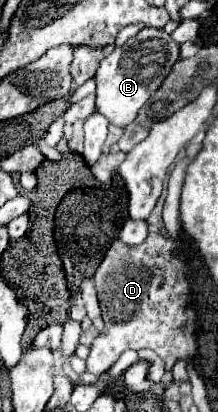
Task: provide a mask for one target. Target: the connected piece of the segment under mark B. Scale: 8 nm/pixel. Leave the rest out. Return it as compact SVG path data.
M146 27L130 37L122 47L116 47L104 57L94 73L96 81L96 111L102 113L112 125L126 127L150 95L162 85L172 65L178 61L178 43L162 29Z

